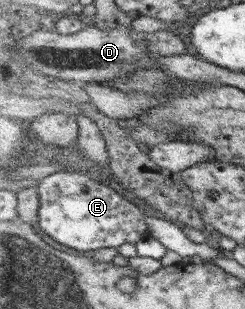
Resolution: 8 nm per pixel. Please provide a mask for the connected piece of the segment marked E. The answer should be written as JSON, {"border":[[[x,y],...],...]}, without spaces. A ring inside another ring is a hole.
{"border":[[[54,172],[45,176],[36,183],[38,186],[38,200],[29,206],[29,209],[37,214],[40,229],[67,247],[78,251],[95,251],[103,247],[121,247],[125,243],[137,243],[143,237],[150,235],[148,226],[148,212],[139,207],[137,203],[125,199],[120,192],[115,191],[111,184],[91,179],[87,174],[77,172]]]}

